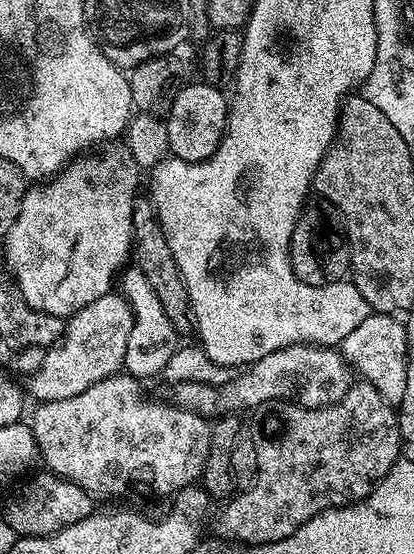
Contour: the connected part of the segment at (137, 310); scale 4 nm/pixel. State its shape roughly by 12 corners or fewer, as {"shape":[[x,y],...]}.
{"shape":[[136,265],[120,272],[133,310],[124,370],[160,376],[179,346],[159,297]]}

